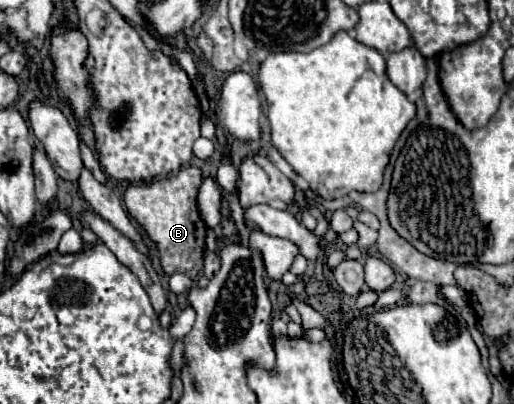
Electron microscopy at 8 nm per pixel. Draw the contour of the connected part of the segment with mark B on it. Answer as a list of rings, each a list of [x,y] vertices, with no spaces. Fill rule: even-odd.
[[[186,167],[170,177],[154,179],[152,183],[130,183],[124,193],[128,213],[146,229],[148,237],[158,245],[162,269],[168,275],[184,273],[194,281],[202,275],[202,253],[206,239],[206,223],[202,221],[196,203],[200,183],[200,169]]]

